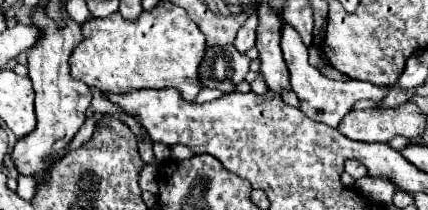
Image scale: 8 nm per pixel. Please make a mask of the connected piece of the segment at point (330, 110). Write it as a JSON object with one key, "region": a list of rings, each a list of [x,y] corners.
{"region":[[[283,19],[283,27],[281,27],[281,51],[283,51],[285,63],[291,73],[291,89],[295,91],[295,95],[301,101],[299,109],[305,115],[309,115],[311,119],[321,121],[329,127],[337,127],[339,121],[343,119],[343,115],[351,111],[355,101],[383,99],[383,97],[387,97],[387,93],[391,89],[391,87],[373,87],[373,83],[365,83],[365,81],[333,81],[329,77],[325,77],[317,67],[309,65],[307,47],[301,43],[301,37],[297,35],[297,31],[293,27],[289,27],[289,23],[285,19]]]}

